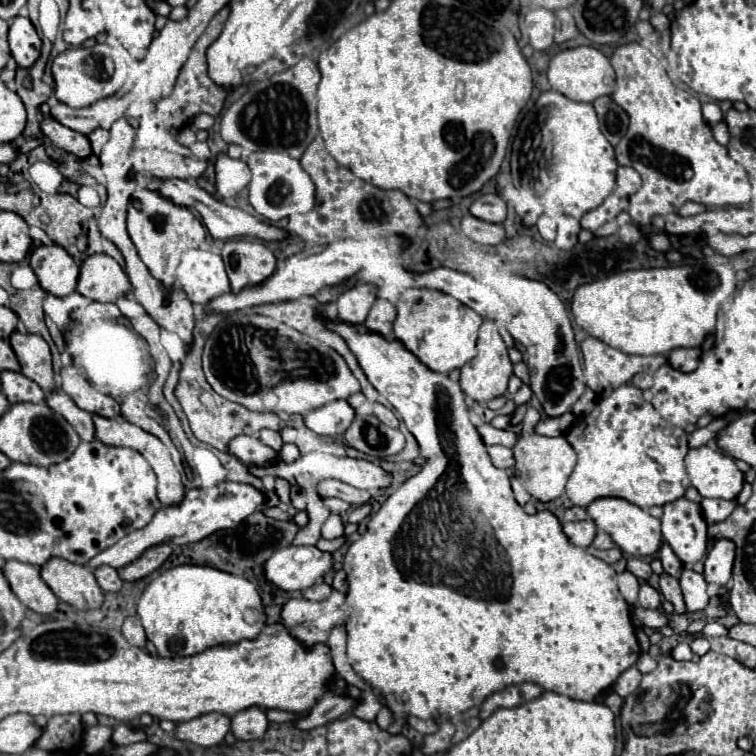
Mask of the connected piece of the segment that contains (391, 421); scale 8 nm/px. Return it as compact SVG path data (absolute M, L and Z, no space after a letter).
M373 404L373 412L375 412L375 416L377 416L383 424L387 424L387 426L391 426L391 428L397 428L397 426L399 426L399 418L397 418L389 408L385 408L383 404Z

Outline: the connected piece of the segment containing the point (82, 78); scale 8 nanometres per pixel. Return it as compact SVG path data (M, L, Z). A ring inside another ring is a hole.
M95 44L91 48L77 48L77 50L65 50L53 60L53 78L55 78L55 96L59 102L71 106L71 108L85 108L93 102L107 98L115 94L129 72L129 64L135 60L125 48L113 48L107 44Z

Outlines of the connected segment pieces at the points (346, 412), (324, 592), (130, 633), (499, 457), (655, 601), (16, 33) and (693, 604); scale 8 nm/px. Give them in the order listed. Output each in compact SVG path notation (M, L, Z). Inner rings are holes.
M339 400L307 412L303 416L303 422L309 430L313 430L319 436L337 436L343 434L343 430L347 430L353 416L353 408L345 400Z
M317 582L315 586L311 586L311 588L307 588L307 590L303 590L303 596L307 598L307 600L315 600L315 602L321 602L321 600L327 599L327 596L331 594L331 586L327 586L325 582Z
M129 616L129 618L125 618L125 622L123 622L123 626L121 626L121 632L123 632L125 640L131 642L133 646L137 646L137 648L145 648L147 638L145 638L145 632L143 632L141 622L139 622L137 616Z
M489 446L487 448L489 452L489 458L491 462L497 466L497 468L505 468L509 470L513 466L513 454L511 454L511 448L505 448L505 446Z
M643 584L641 590L639 590L639 600L637 600L643 608L659 608L661 606L661 594L649 586L649 584Z
M17 16L9 24L9 46L19 68L31 68L41 52L41 40L29 18Z
M683 568L681 576L681 590L685 596L685 604L689 612L697 612L703 610L709 604L709 594L707 594L707 582L701 574L693 572L691 568Z

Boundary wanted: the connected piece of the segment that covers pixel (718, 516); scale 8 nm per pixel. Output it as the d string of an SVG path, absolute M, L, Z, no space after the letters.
M701 500L701 506L703 506L703 514L707 518L709 514L709 522L723 522L737 506L737 500Z

